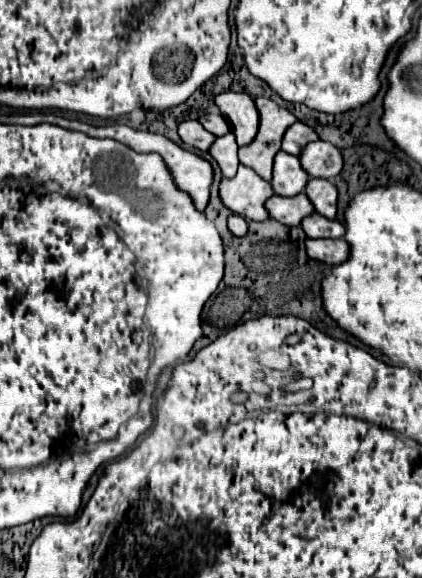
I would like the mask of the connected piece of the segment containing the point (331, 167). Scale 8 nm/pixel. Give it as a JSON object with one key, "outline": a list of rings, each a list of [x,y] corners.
{"outline":[[[310,142],[300,152],[300,166],[310,178],[334,178],[342,170],[342,156],[330,142]]]}

